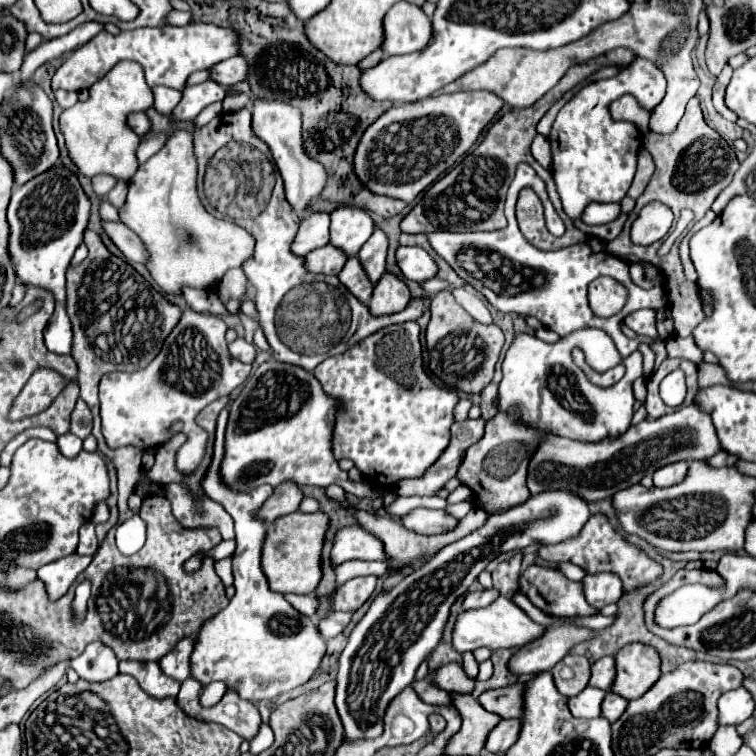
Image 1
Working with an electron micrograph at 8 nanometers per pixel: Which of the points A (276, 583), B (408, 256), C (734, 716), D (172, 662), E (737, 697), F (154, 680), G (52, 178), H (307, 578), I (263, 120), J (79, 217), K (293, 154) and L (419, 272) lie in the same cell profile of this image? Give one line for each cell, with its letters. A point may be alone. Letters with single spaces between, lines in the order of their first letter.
A H
B L
C E
D
F
G J
I K

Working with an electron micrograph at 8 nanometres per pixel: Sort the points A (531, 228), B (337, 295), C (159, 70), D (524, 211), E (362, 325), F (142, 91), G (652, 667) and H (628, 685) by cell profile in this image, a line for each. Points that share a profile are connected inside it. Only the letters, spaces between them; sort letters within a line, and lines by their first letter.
A D
B E
C
F
G H

